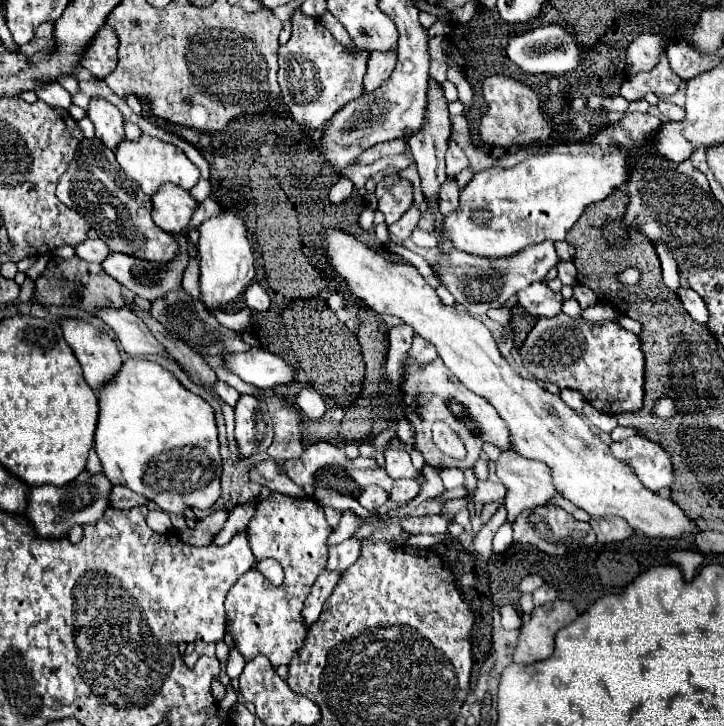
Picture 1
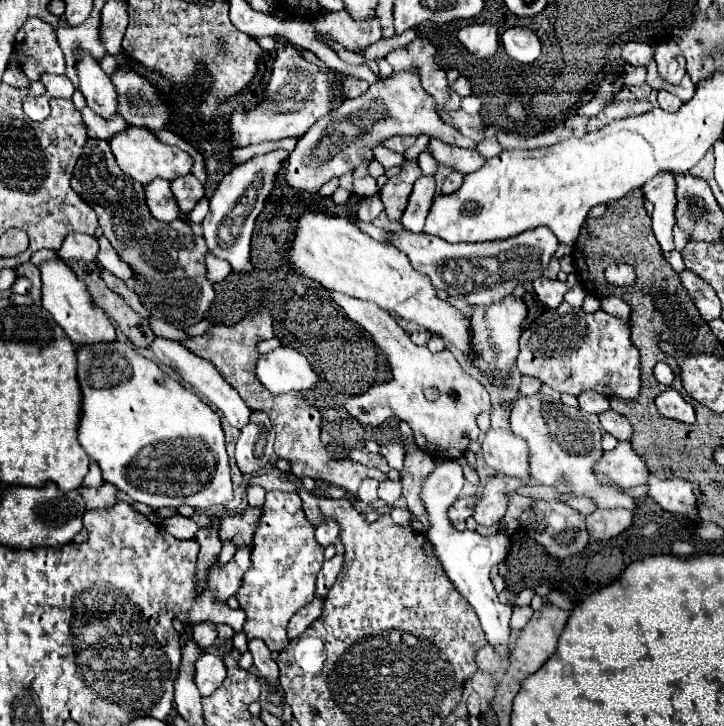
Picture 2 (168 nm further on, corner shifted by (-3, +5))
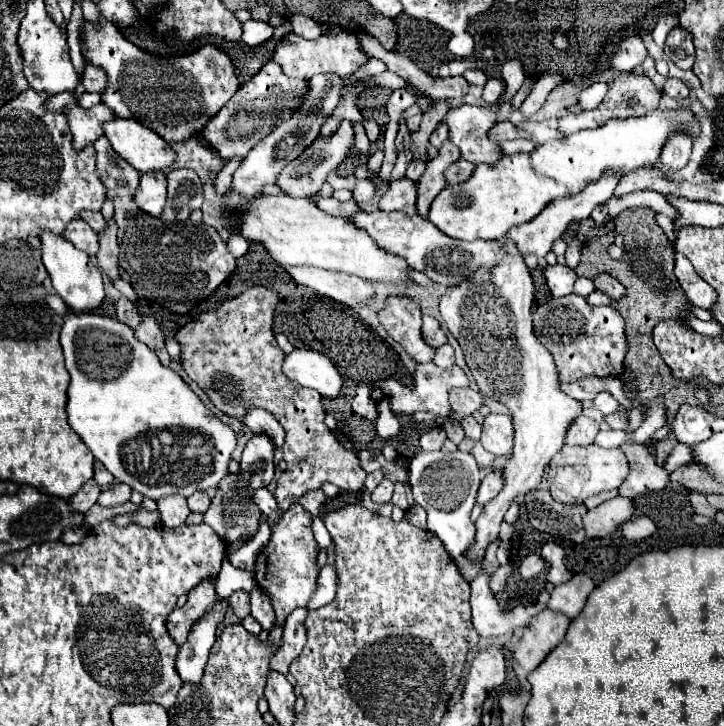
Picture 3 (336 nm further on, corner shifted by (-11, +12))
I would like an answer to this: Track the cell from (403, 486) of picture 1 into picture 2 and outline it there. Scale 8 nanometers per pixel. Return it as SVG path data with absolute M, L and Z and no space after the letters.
M398 479L398 481L384 481L384 483L380 483L380 489L378 489L378 497L382 499L382 501L386 501L388 505L392 505L392 503L396 503L400 497L402 497L402 481Z

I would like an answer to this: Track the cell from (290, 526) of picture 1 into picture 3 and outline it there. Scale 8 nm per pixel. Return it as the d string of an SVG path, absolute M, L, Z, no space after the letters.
M292 504L292 508L284 512L282 520L278 524L272 524L270 544L262 550L256 562L256 582L272 600L276 612L276 624L282 626L286 616L294 608L306 606L308 598L314 594L318 578L316 556L318 556L318 544L312 536L312 516L300 504Z

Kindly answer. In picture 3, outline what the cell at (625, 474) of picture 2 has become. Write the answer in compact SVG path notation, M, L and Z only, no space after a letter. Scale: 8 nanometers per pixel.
M564 444L564 448L550 460L548 464L548 490L552 498L560 504L582 504L588 496L618 488L628 474L626 456L618 450L604 450L600 446L590 444L588 448L576 448Z

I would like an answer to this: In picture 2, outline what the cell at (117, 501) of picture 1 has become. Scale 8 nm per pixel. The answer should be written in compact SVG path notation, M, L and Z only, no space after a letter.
M106 481L100 487L84 487L82 495L84 495L88 509L102 509L102 507L110 507L116 503L118 489Z

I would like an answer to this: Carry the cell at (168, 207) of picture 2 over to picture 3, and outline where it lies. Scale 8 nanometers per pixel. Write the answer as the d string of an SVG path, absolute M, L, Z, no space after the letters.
M148 172L140 176L140 186L136 188L136 206L150 216L160 216L166 204L166 176L162 172Z

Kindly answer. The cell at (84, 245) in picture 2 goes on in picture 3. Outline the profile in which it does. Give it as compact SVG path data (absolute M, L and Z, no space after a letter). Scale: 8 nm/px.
M72 220L64 230L64 238L68 238L78 250L84 250L90 256L98 252L98 234L82 220Z

